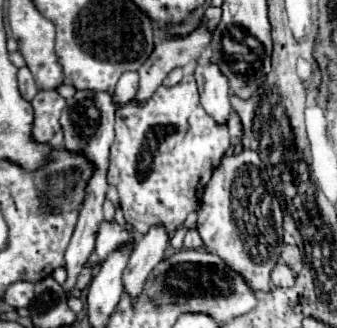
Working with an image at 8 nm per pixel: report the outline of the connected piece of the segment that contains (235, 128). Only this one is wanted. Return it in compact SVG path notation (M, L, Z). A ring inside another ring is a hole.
M232 112L230 118L228 118L228 130L230 130L230 136L232 136L232 144L238 144L240 136L242 136L242 124L240 124L240 118L238 118L236 112Z

